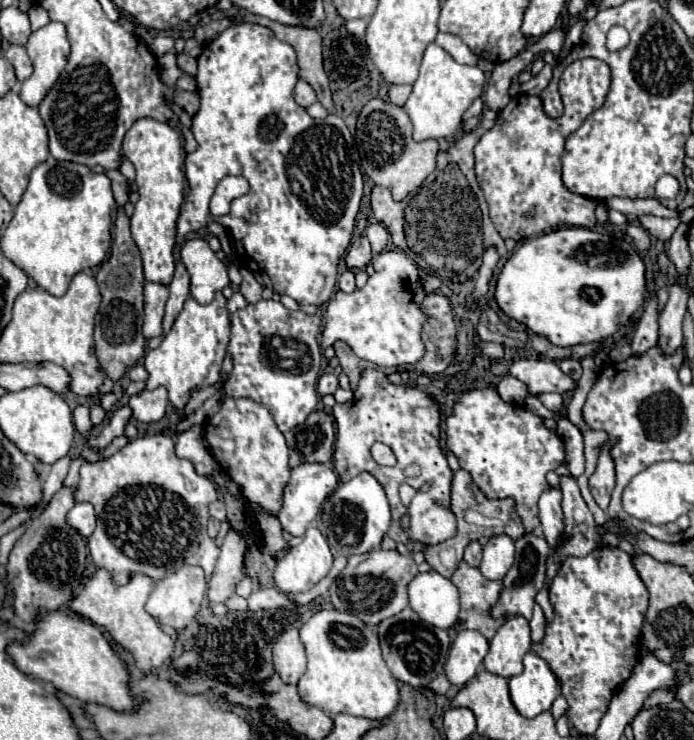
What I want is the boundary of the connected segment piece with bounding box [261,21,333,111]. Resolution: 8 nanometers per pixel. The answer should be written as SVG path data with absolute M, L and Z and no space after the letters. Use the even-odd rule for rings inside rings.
M261 21L261 25L269 27L277 35L277 39L289 43L295 49L297 65L299 65L299 77L315 89L319 103L327 111L333 111L329 79L323 71L319 31L311 29L311 27L289 27L289 25L275 23L275 21Z

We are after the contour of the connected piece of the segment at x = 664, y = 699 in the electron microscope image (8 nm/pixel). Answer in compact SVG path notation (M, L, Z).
M653 691L649 695L649 699L643 703L643 709L649 709L649 707L657 707L657 705L663 705L663 703L671 703L675 699L673 693L669 691Z

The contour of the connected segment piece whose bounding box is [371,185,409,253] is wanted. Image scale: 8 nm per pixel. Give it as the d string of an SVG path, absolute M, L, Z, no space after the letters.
M375 185L371 191L371 211L373 211L373 217L389 229L393 245L397 249L409 253L405 233L403 233L403 211L405 211L403 201L399 201L399 203L393 201L389 189Z

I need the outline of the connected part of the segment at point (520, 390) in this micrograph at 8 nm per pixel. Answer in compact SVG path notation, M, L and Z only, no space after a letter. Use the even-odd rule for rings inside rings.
M503 377L497 385L497 393L501 395L501 399L505 399L507 403L523 403L525 397L529 395L529 389L525 387L525 383L521 383L515 377Z

